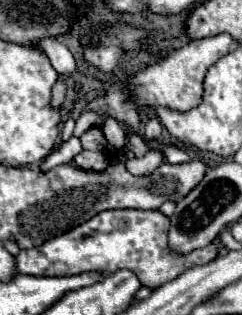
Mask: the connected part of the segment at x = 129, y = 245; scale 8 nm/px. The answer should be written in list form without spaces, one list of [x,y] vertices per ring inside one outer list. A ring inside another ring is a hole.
[[[116,209],[102,211],[90,221],[70,229],[64,235],[44,241],[38,247],[22,249],[16,259],[16,271],[22,275],[34,277],[62,277],[62,275],[80,275],[86,271],[100,271],[104,275],[114,273],[116,269],[130,269],[138,275],[142,285],[160,287],[172,277],[178,277],[184,269],[192,265],[204,265],[215,259],[218,250],[215,245],[196,249],[190,255],[176,255],[168,249],[168,217],[160,211],[138,211],[138,209]]]

